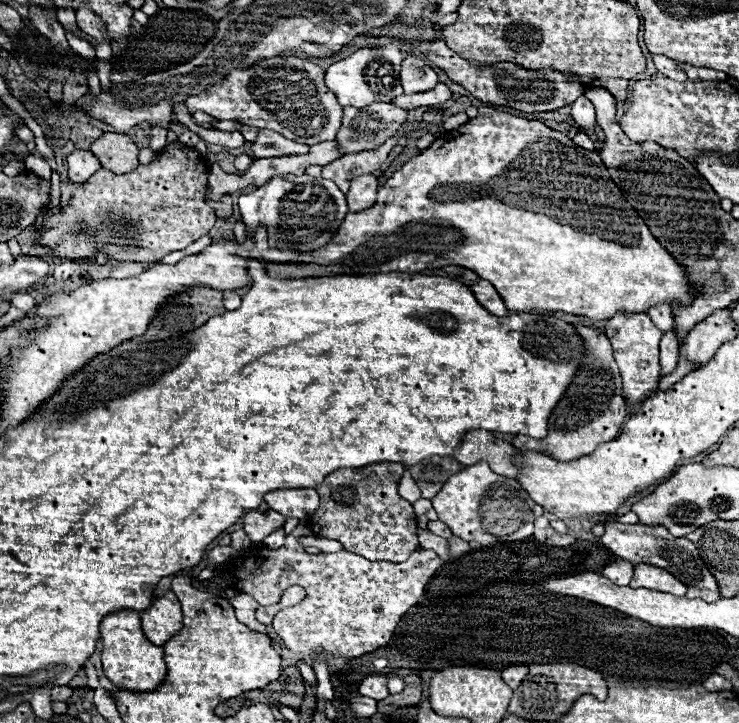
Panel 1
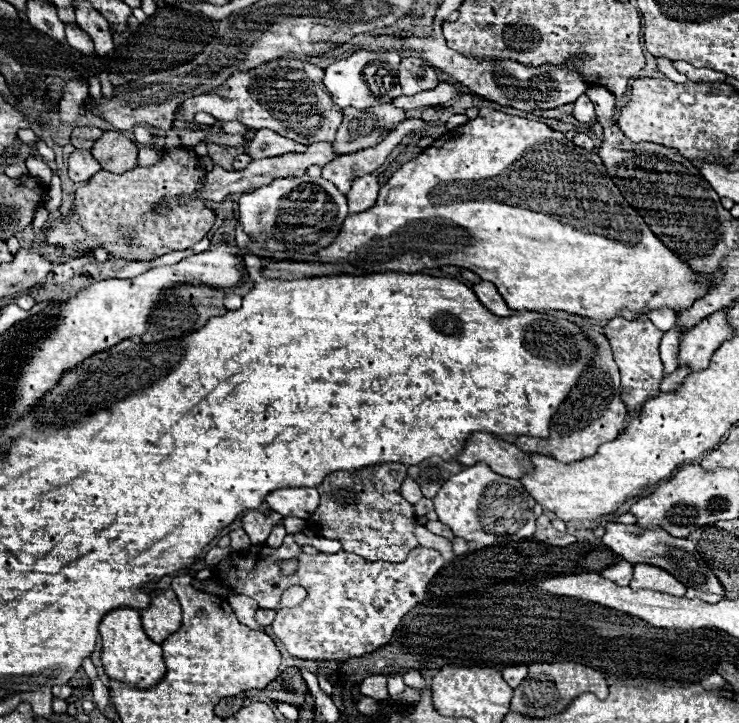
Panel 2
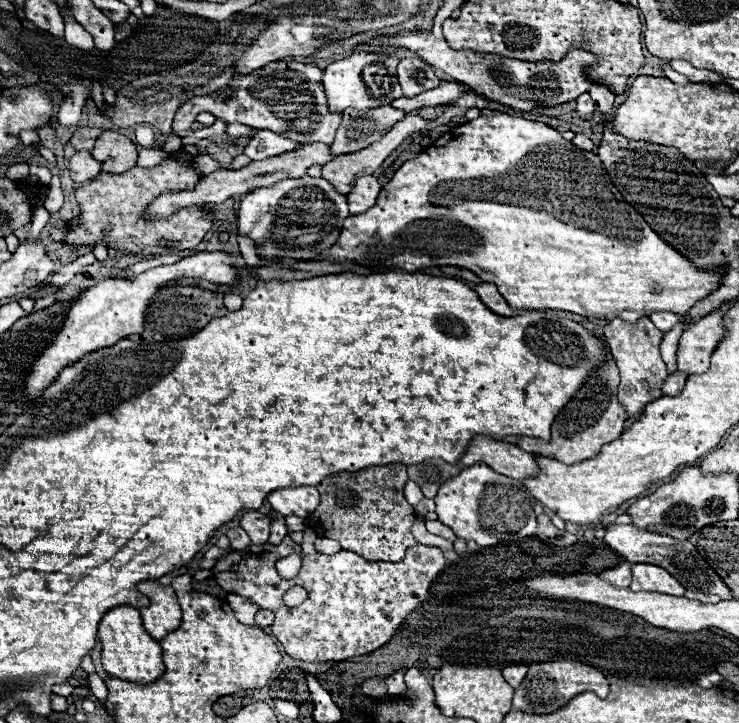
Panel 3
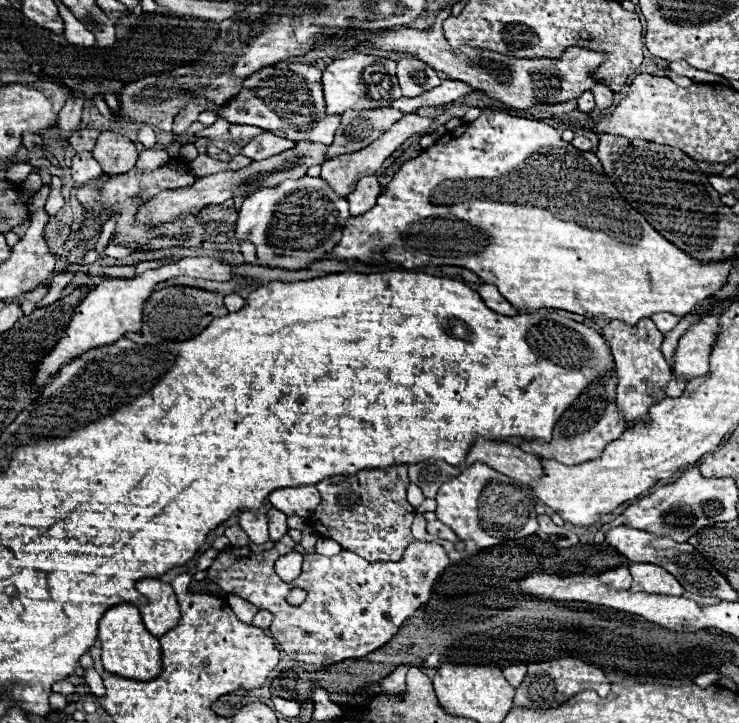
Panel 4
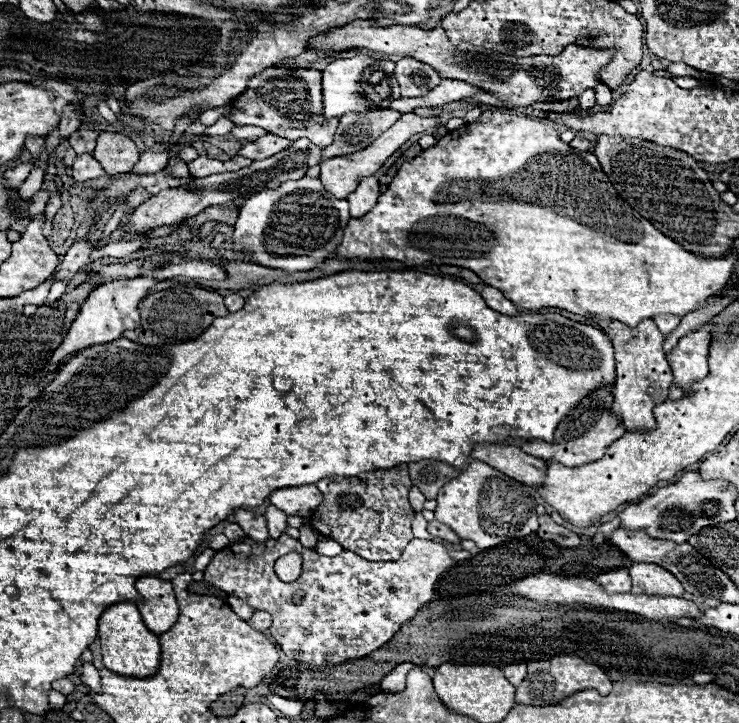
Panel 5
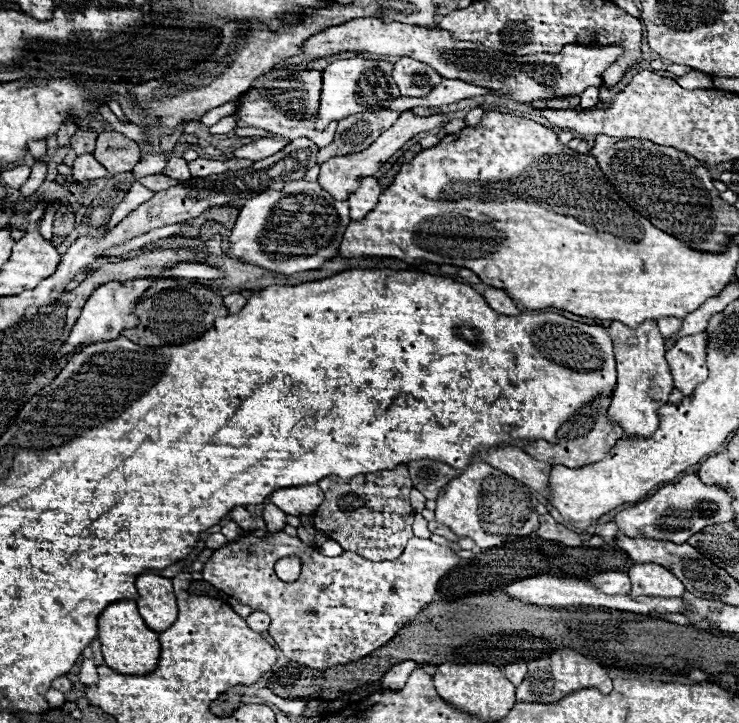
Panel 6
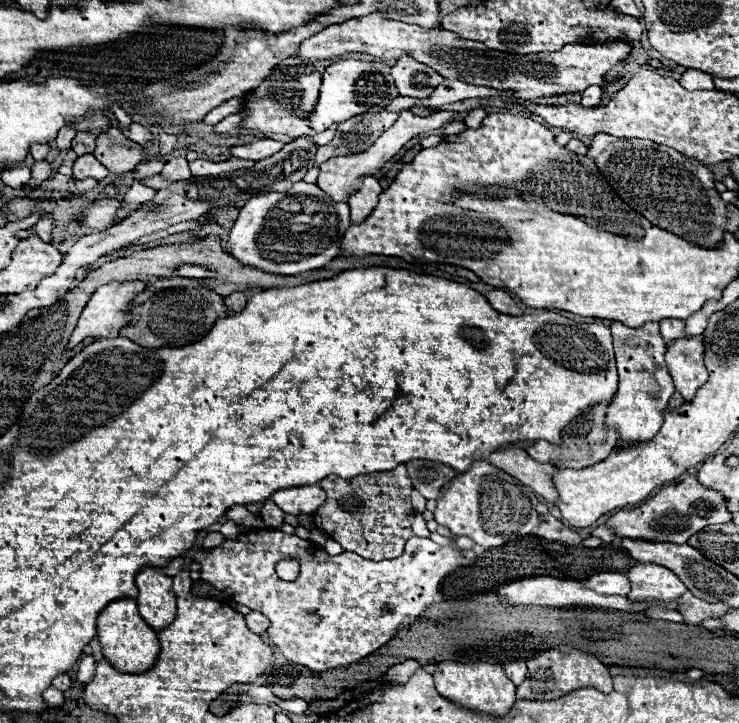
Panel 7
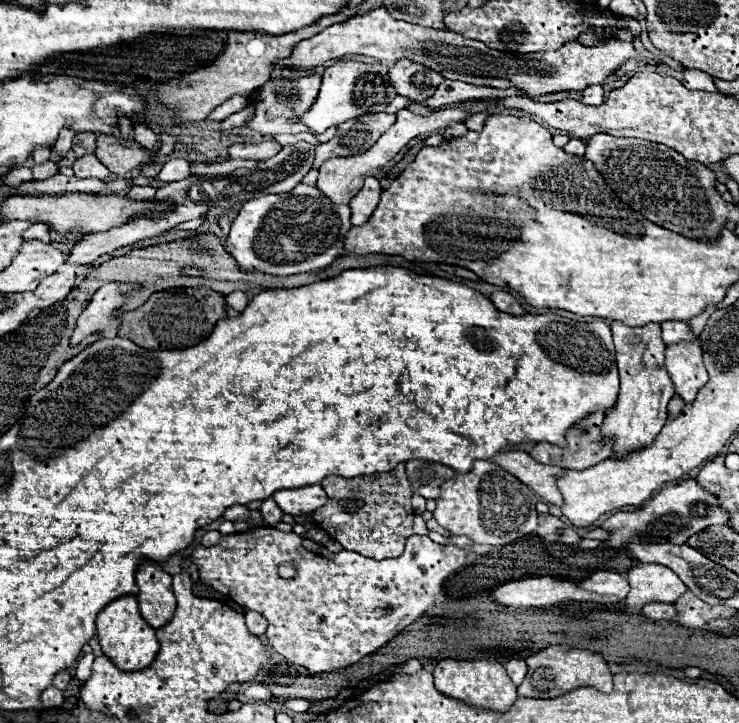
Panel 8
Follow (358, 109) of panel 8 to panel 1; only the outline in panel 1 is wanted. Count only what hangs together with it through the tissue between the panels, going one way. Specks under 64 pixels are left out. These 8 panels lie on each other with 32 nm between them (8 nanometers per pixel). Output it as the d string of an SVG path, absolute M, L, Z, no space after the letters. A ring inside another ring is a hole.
M396 44L360 48L352 56L332 64L326 70L326 86L336 94L342 106L364 108L372 102L392 102L398 94L402 94L402 84L398 78L402 60L404 60L402 50Z

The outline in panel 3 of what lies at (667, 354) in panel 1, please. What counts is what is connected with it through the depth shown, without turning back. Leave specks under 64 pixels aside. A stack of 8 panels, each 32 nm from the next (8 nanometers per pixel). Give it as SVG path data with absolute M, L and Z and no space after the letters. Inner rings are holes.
M680 322L678 326L674 326L674 330L668 330L662 338L660 352L662 352L662 360L664 360L668 372L676 372L676 350L678 350L678 340L684 330L686 330L686 324Z

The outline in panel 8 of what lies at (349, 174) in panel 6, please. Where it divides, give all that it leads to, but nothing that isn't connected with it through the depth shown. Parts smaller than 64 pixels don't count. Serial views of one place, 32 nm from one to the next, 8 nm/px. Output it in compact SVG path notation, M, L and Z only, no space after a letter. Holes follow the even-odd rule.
M476 102L468 108L448 108L448 110L438 110L438 112L432 112L430 116L416 116L412 114L410 110L400 110L398 112L398 120L394 122L394 126L390 126L380 138L378 142L366 150L364 154L358 154L358 156L352 156L352 158L330 158L328 162L324 162L320 166L320 174L318 174L318 188L332 200L332 202L338 202L338 204L348 204L350 198L362 188L362 180L366 176L374 176L378 174L412 138L420 136L420 134L428 134L428 132L438 132L440 128L448 128L450 124L454 122L464 122L466 118L470 118L474 112L480 112L480 110L488 110L488 106L496 106L496 104L486 104L486 102Z

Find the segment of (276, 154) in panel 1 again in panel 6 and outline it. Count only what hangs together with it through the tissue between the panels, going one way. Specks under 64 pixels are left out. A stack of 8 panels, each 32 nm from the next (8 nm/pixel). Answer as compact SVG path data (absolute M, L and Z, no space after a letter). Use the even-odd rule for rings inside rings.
M258 138L256 142L250 142L242 148L238 148L234 152L234 156L256 162L258 158L268 158L270 154L276 154L278 150L282 150L282 146L288 146L288 144L290 142L286 138Z

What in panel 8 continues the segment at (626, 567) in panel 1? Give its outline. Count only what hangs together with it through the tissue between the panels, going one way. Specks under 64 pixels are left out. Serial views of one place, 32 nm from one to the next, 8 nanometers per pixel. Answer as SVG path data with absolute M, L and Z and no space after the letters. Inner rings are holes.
M596 572L588 580L584 580L580 586L584 590L590 590L602 596L618 596L618 598L626 598L626 594L630 592L626 576L618 572Z

